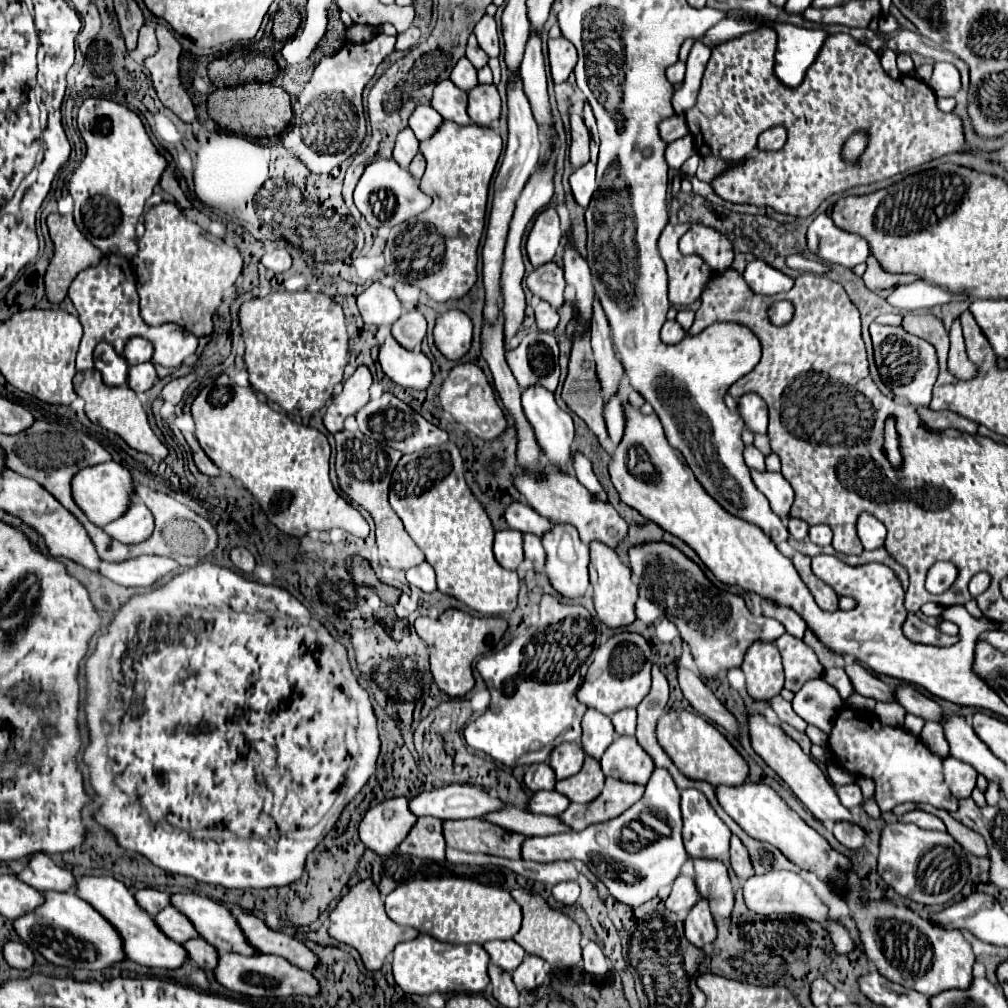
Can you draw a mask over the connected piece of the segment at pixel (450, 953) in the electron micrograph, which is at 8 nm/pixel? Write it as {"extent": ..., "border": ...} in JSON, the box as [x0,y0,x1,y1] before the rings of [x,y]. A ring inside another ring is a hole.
{"extent":[392,934,489,994],"border":[[[429,934],[403,942],[393,950],[392,972],[395,982],[409,994],[479,994],[489,984],[489,954],[479,944],[443,944]]]}

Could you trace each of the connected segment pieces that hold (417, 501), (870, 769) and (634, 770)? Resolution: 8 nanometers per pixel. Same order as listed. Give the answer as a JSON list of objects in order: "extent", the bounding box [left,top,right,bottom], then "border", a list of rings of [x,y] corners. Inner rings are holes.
[{"extent":[389,442,519,614],"border":[[[447,442],[443,446],[427,448],[421,452],[405,454],[393,476],[391,476],[391,490],[389,490],[389,504],[395,510],[395,514],[401,518],[407,534],[413,538],[413,542],[423,550],[425,560],[433,566],[437,574],[437,588],[443,594],[455,596],[457,600],[465,602],[469,608],[487,614],[507,614],[517,608],[517,594],[519,594],[519,578],[515,572],[505,570],[499,566],[499,562],[493,556],[493,526],[487,518],[483,506],[479,500],[471,494],[471,490],[465,484],[463,478],[463,458],[459,454],[459,448],[453,442]]]},{"extent":[829,708,959,812],"border":[[[843,708],[833,724],[829,746],[839,766],[875,782],[875,802],[881,812],[889,812],[897,804],[905,802],[931,804],[947,812],[955,812],[959,808],[957,798],[951,796],[943,782],[941,758],[929,752],[929,748],[907,730],[881,724],[875,712]]]},{"extent":[601,736,653,784],"border":[[[617,736],[601,758],[601,768],[607,778],[619,778],[623,782],[647,784],[653,772],[653,760],[637,744],[633,736]]]}]

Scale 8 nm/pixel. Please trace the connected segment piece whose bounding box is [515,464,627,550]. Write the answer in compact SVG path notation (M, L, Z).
M545 464L545 478L535 480L527 474L515 474L515 486L525 498L525 502L537 512L543 514L551 524L571 524L577 528L579 538L589 546L593 540L603 542L605 546L611 546L613 550L619 550L621 542L627 538L627 522L615 512L611 504L599 502L595 496L587 494L587 490L579 484L575 474L559 472L551 464Z

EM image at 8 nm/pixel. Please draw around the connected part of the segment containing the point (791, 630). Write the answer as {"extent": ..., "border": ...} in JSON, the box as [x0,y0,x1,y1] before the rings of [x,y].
{"extent":[763,600,807,638],"border":[[[763,600],[763,616],[779,620],[785,626],[787,634],[791,634],[795,638],[805,636],[805,628],[807,628],[805,620],[799,614],[795,614],[791,608],[781,608],[781,606],[775,606],[775,604]]]}

